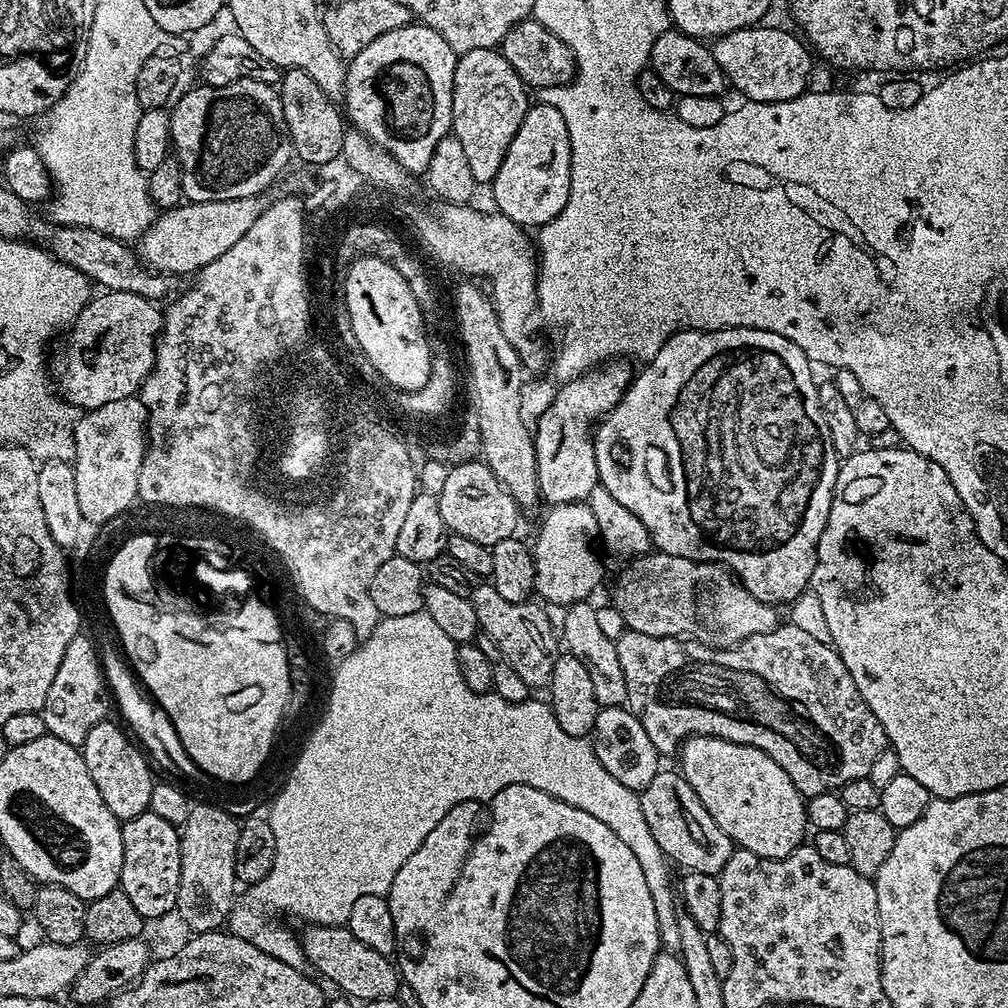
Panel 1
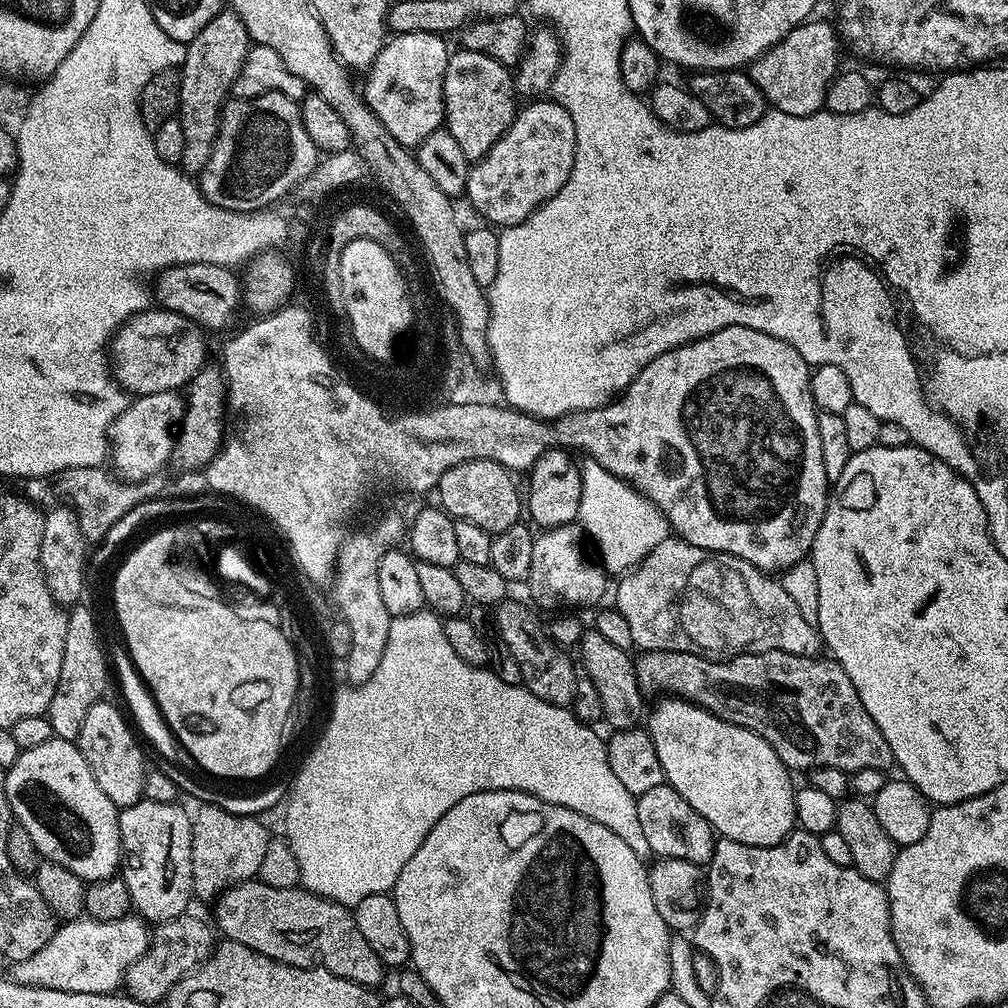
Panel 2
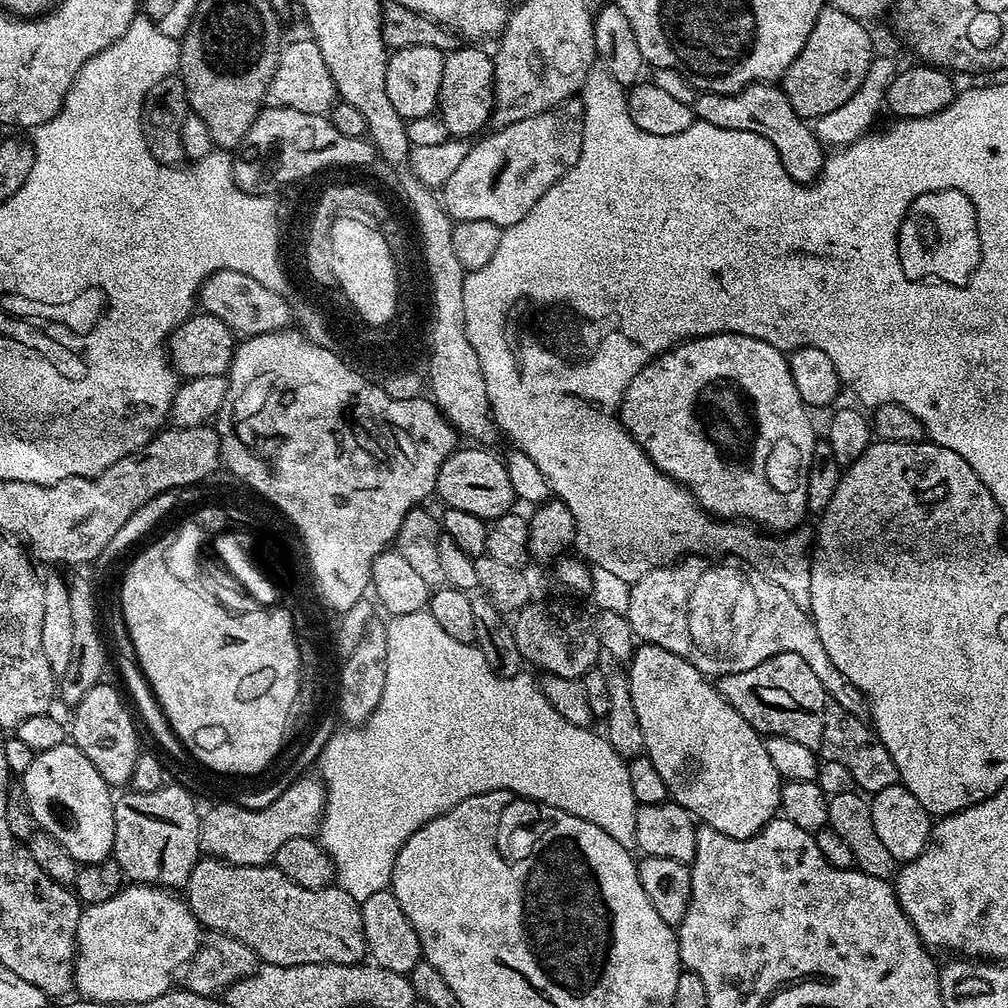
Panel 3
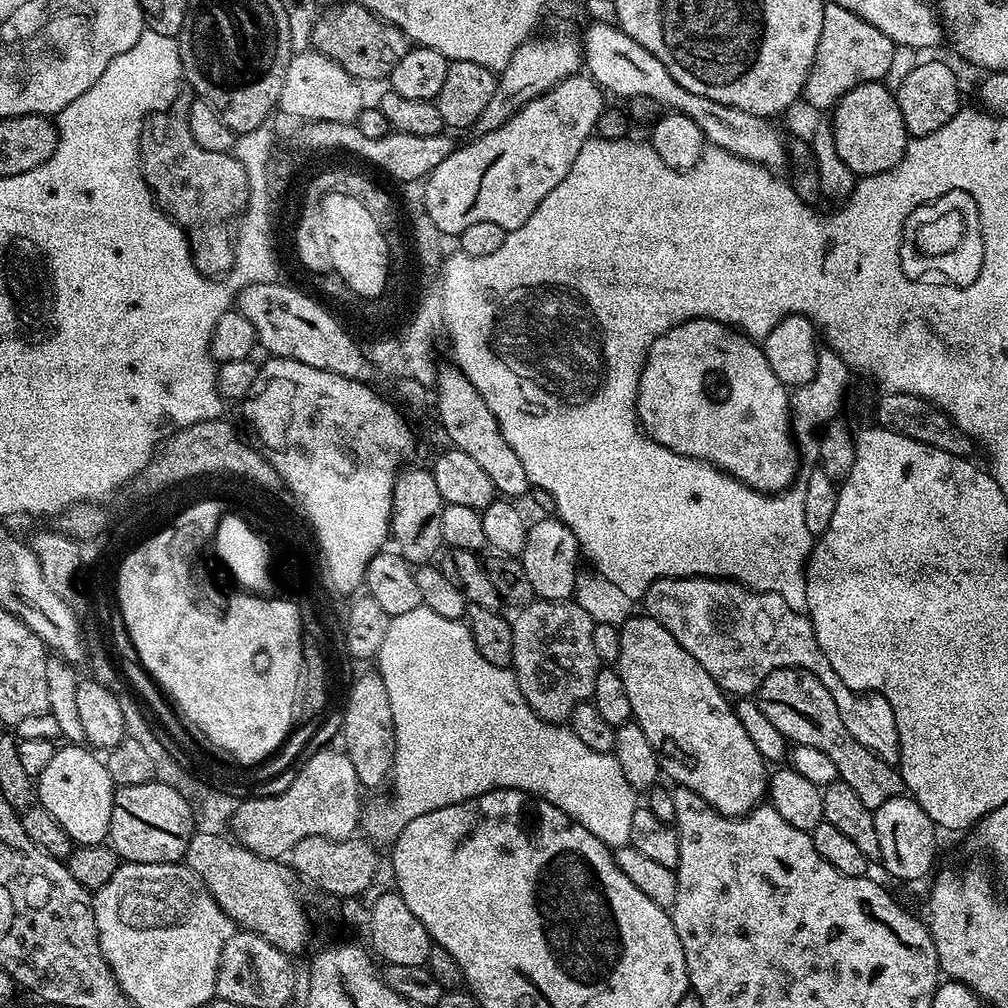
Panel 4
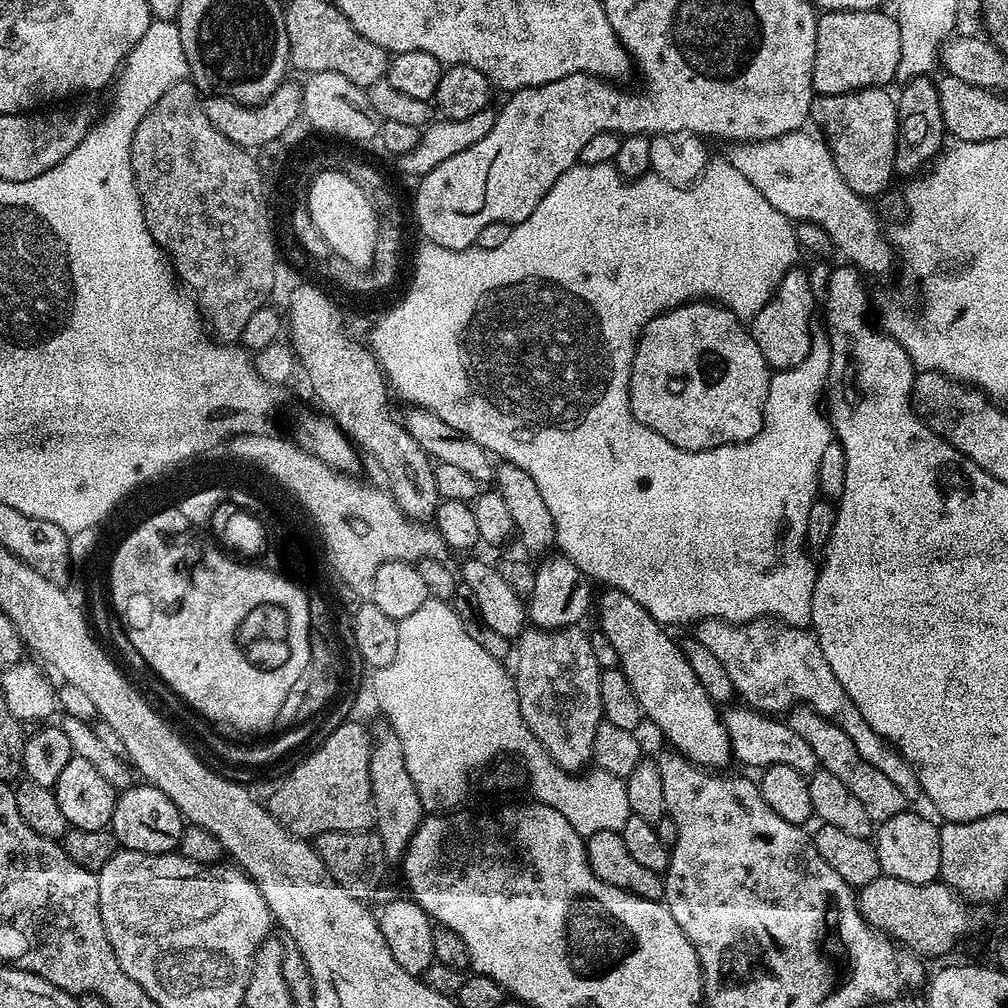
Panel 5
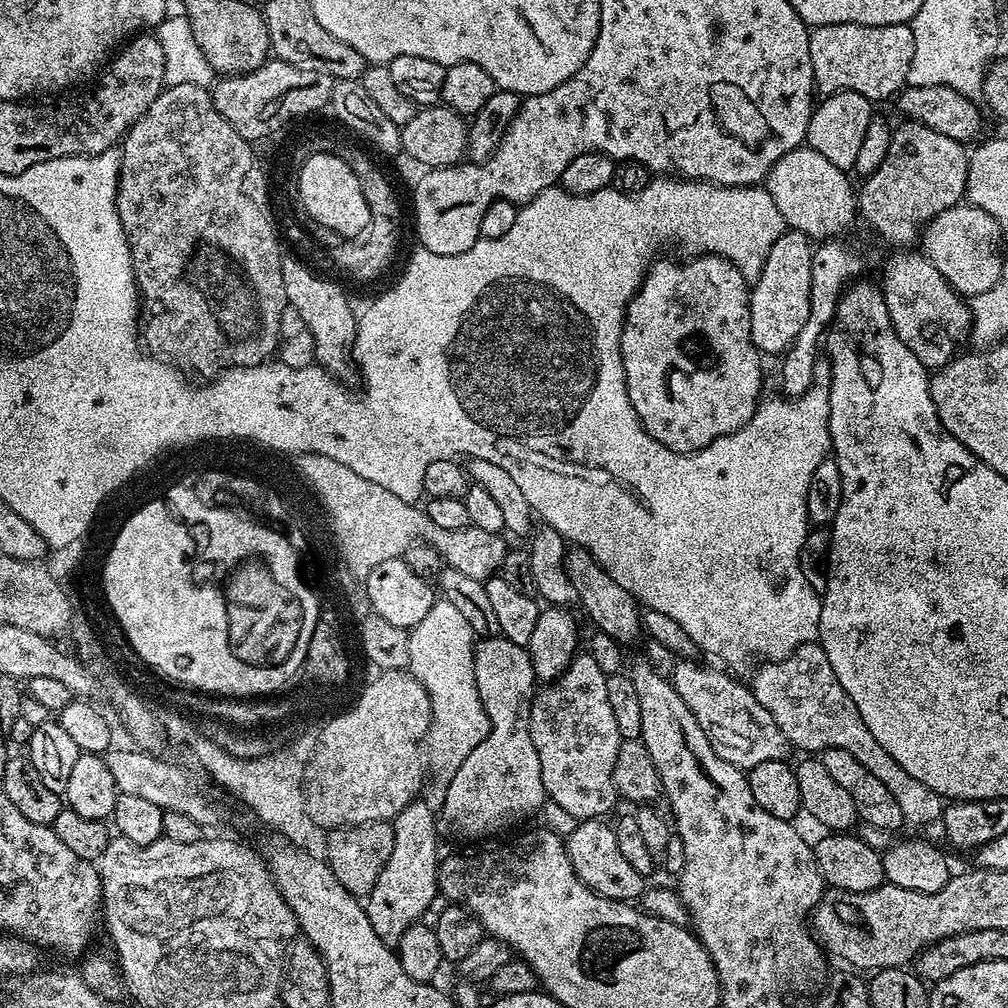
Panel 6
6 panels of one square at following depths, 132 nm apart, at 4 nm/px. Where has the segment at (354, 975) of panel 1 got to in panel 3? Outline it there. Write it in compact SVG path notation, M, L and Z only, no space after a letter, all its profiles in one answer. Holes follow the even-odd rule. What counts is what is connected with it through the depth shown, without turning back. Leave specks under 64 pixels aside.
M215 858L197 860L186 885L186 903L205 929L238 938L263 963L359 964L365 959L361 901L338 886L298 886L274 866L242 866Z

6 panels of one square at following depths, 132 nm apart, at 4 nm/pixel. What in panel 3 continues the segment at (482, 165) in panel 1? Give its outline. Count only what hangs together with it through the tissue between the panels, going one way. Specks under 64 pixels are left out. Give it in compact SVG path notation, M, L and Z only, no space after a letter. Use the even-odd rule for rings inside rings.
M457 46L444 58L438 115L442 118L442 122L446 122L446 130L452 138L479 137L485 131L483 128L489 127L492 118L494 59L480 48L483 47Z

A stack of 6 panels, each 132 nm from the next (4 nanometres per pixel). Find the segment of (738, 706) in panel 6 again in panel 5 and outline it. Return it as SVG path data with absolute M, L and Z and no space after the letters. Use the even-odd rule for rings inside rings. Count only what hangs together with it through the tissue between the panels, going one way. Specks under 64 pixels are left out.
M729 707L723 713L722 719L732 743L732 755L737 761L749 764L750 767L756 768L755 770L763 770L772 764L781 764L805 774L817 771L818 765L813 748L801 736L794 734L794 730L790 730L787 723L780 721L779 724L776 721L779 719L757 712L755 708L736 707Z

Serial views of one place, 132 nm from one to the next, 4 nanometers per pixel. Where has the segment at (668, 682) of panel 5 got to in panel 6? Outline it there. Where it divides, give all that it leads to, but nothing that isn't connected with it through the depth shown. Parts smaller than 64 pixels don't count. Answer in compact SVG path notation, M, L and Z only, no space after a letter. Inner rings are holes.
M569 547L564 554L566 574L576 591L579 607L584 607L586 615L592 619L592 628L604 632L621 646L628 646L631 640L641 639L642 608L641 605L589 554L585 548Z

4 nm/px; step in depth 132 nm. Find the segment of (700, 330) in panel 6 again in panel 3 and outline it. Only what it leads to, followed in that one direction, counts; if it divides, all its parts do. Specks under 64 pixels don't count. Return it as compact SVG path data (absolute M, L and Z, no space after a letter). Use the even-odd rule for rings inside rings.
M714 332L710 336L700 336L697 340L685 340L683 344L678 344L660 356L655 356L636 375L634 382L630 382L626 390L618 415L621 424L632 435L637 446L652 459L654 466L665 472L671 480L683 484L709 517L729 522L744 521L772 534L784 534L789 530L799 529L800 519L809 515L806 494L818 433L812 429L812 420L808 417L809 409L802 402L802 398L798 398L798 390L794 387L794 377L790 375L788 356L781 349L770 346L770 342L762 342L758 338L750 338L746 334L737 332Z

